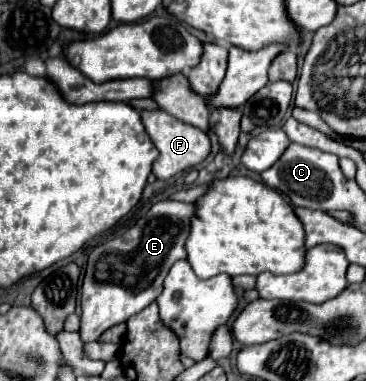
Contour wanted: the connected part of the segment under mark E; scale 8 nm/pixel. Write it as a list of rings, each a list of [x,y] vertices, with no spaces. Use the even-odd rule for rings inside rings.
[[[161,200],[149,208],[123,236],[97,246],[87,260],[81,288],[81,340],[95,342],[99,336],[133,314],[147,308],[163,290],[163,280],[177,260],[187,258],[185,240],[195,218],[195,204]]]

